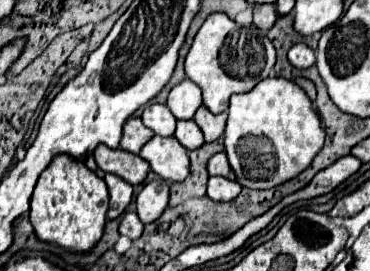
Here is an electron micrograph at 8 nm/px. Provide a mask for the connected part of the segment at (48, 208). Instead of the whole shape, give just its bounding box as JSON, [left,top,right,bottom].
[30,154,108,252]

